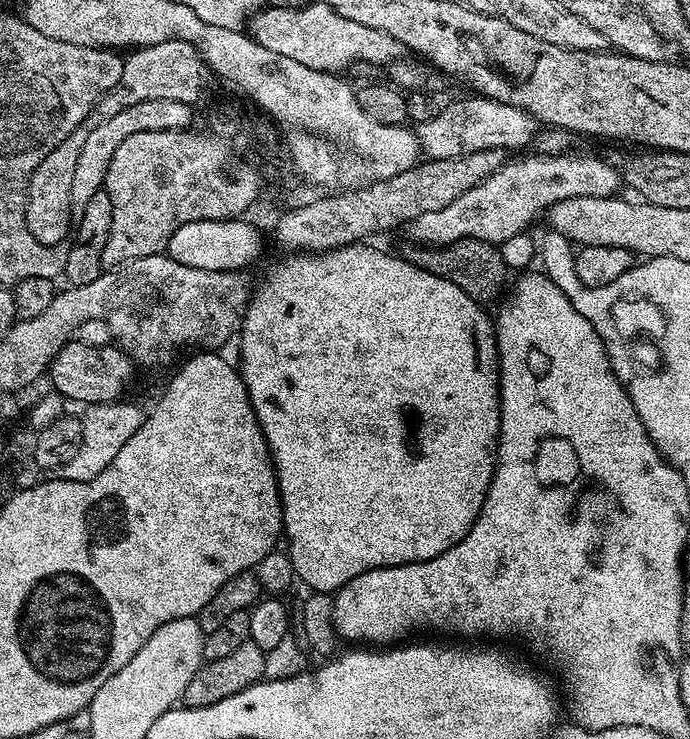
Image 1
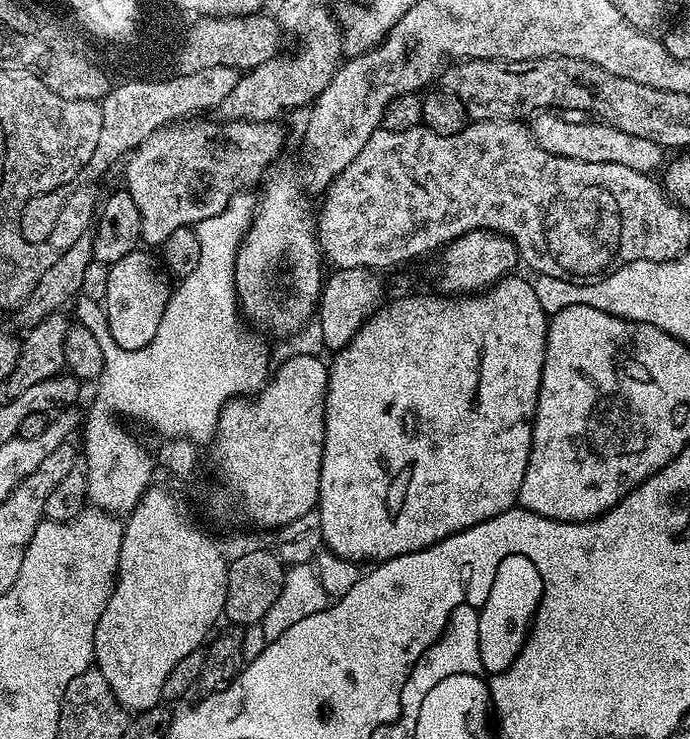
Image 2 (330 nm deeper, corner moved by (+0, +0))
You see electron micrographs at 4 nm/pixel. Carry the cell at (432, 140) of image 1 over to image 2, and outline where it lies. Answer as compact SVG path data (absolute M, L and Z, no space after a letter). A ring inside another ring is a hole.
M556 110L535 113L530 120L530 131L538 146L550 150L550 154L558 154L562 158L578 158L578 162L614 162L618 166L630 166L630 170L652 174L666 160L665 149L650 142L650 138L626 134L626 130L618 130L612 124L597 122L592 118L569 118Z

